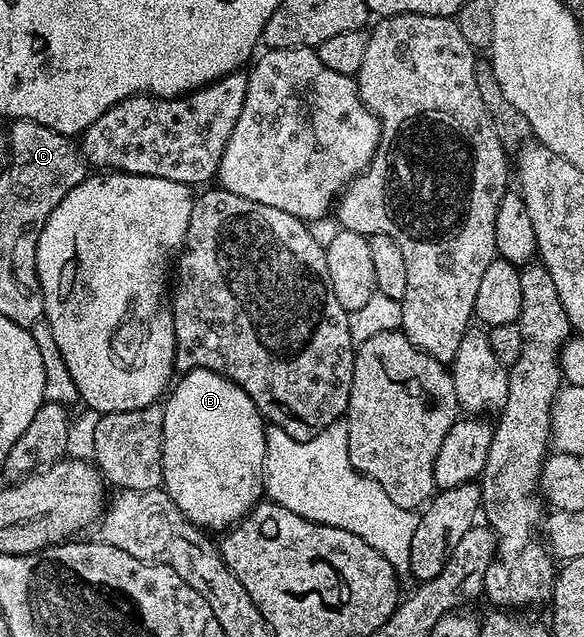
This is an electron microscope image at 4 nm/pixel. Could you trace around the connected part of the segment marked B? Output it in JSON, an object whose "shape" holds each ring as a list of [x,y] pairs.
{"shape":[[[191,369],[179,379],[163,402],[162,488],[201,530],[227,531],[265,496],[266,422],[246,391],[214,371]]]}

